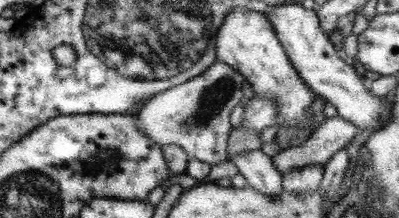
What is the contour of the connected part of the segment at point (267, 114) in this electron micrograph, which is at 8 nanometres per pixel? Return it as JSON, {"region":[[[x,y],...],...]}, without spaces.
{"region":[[[253,96],[244,107],[243,121],[239,128],[249,128],[262,132],[271,125],[275,126],[277,104],[269,96]]]}

